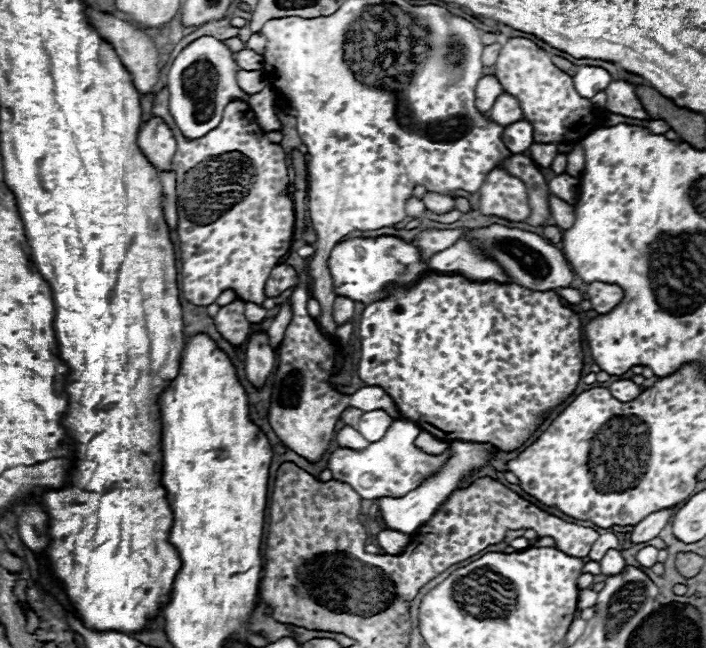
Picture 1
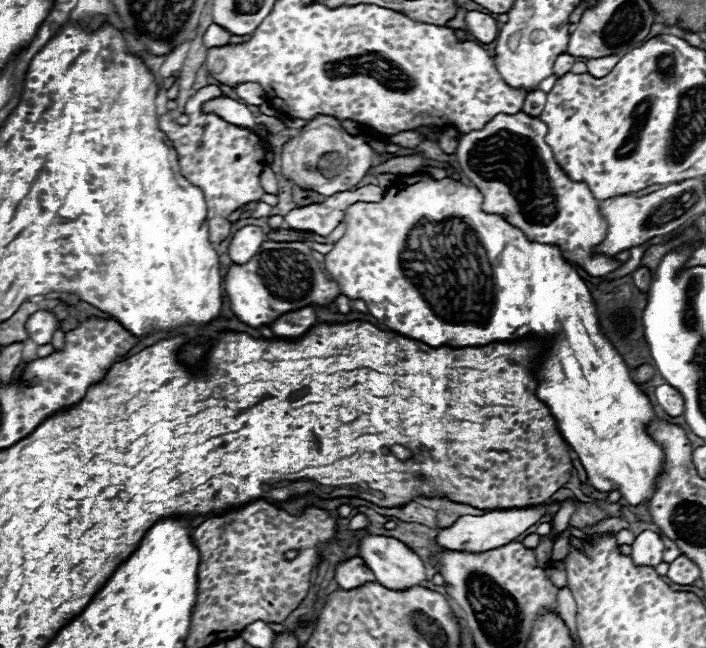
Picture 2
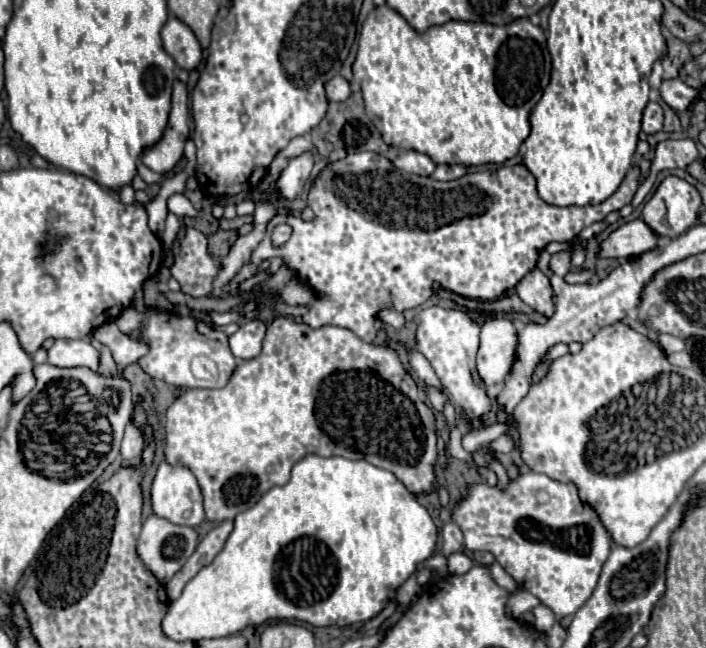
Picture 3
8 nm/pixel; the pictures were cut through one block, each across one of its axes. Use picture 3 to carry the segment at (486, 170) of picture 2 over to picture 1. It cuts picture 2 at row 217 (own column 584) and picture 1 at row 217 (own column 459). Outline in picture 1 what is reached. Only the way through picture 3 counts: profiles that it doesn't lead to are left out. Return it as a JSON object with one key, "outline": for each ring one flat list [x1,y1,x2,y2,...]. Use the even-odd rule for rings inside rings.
{"outline":[[494,168,490,176,486,176,478,192,482,214,500,216,516,222,526,220,530,214,526,186,500,168]]}

